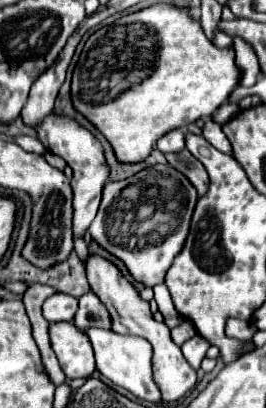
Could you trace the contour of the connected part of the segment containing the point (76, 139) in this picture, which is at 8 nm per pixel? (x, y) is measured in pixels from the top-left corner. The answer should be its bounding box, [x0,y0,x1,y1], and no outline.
[37,113,109,239]

